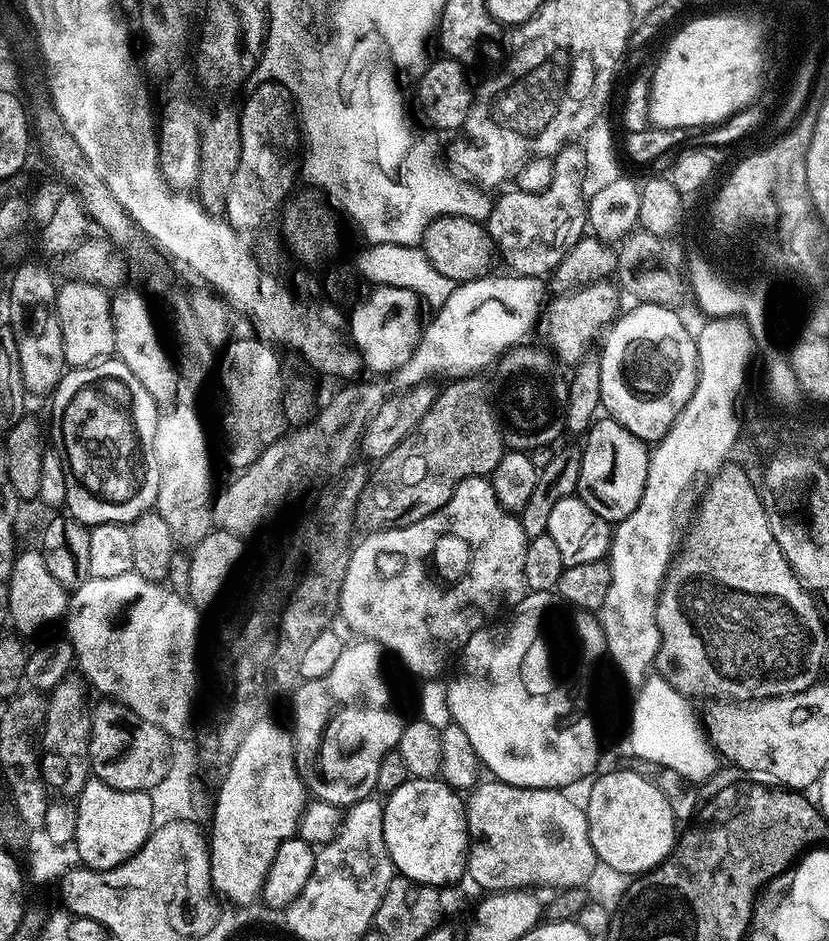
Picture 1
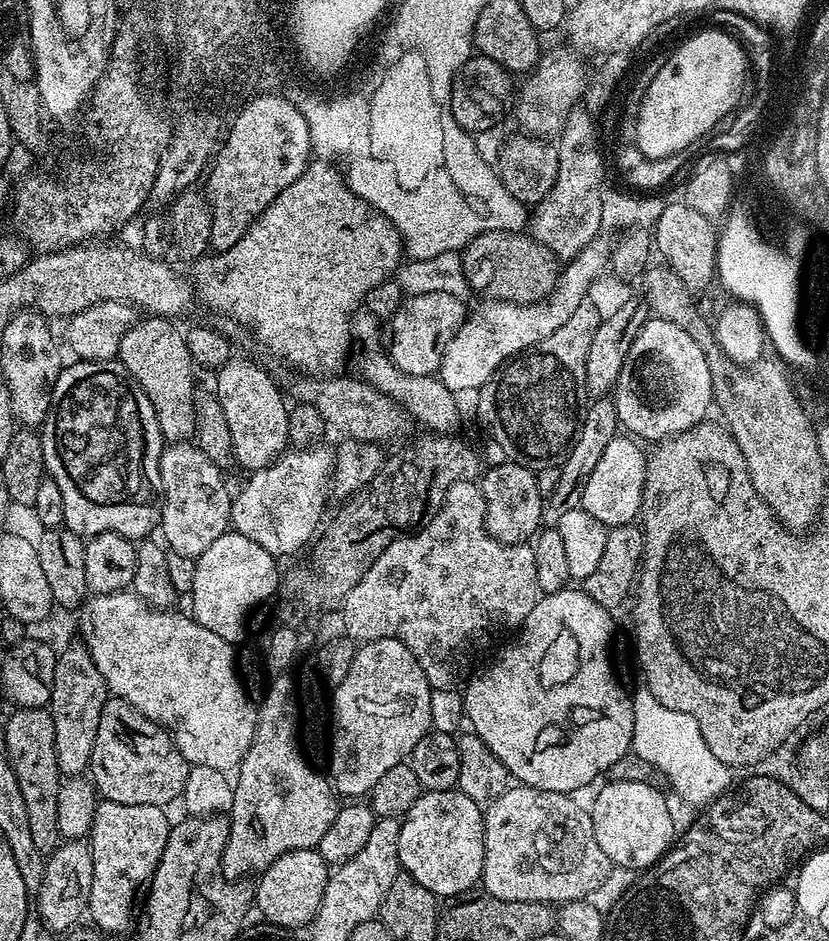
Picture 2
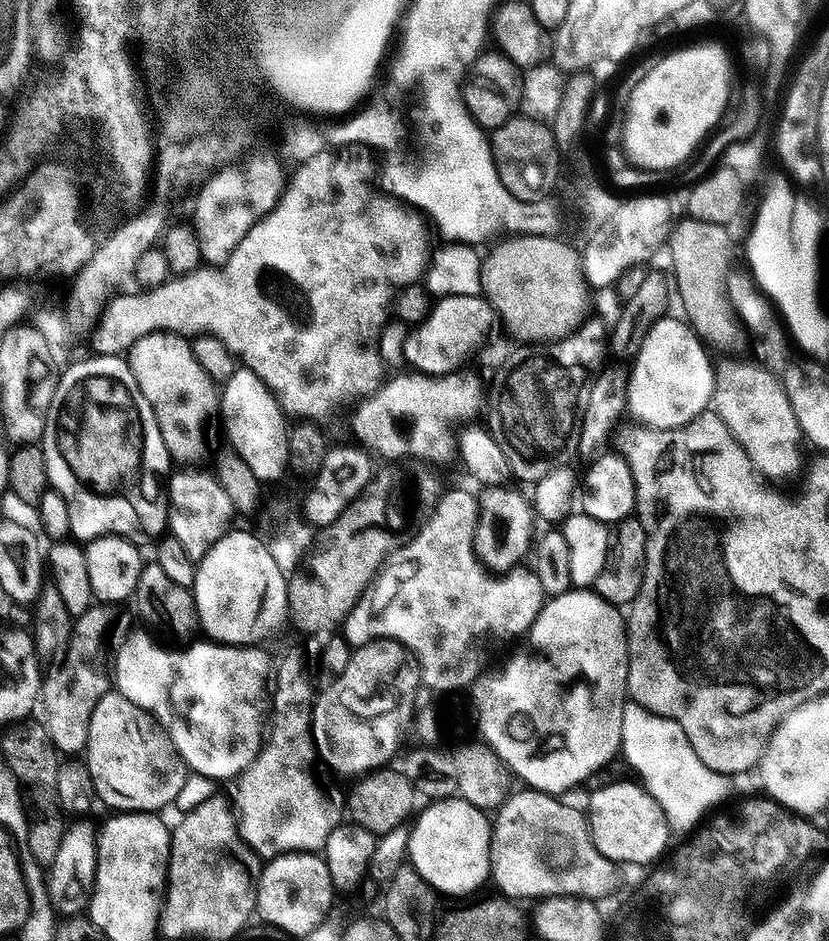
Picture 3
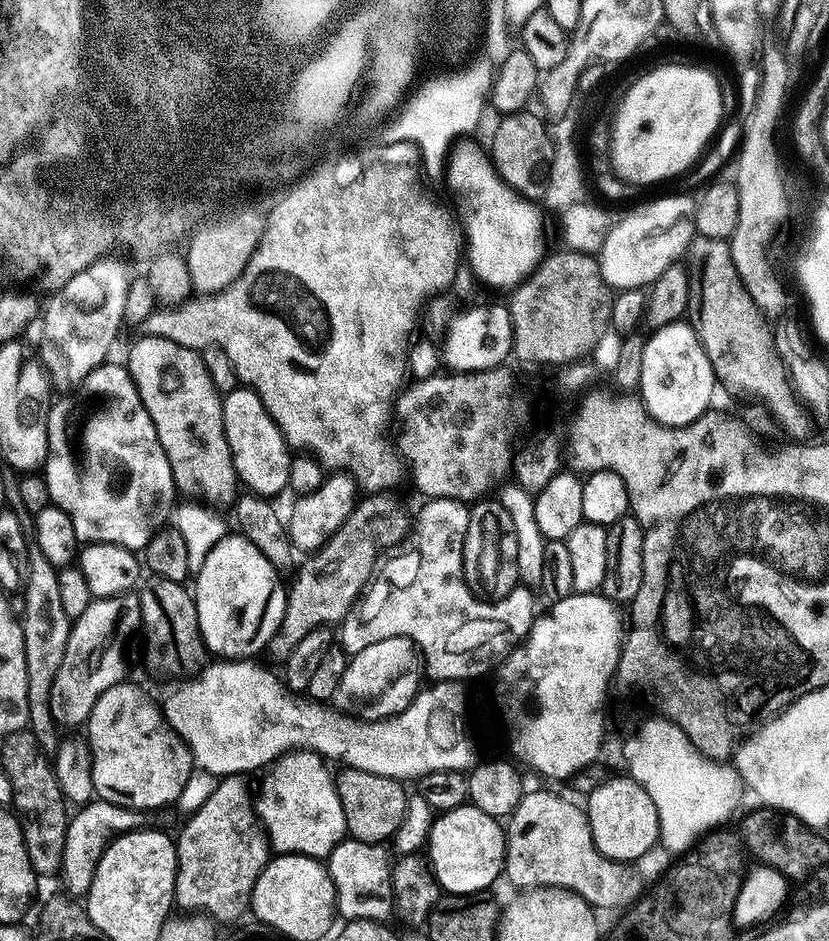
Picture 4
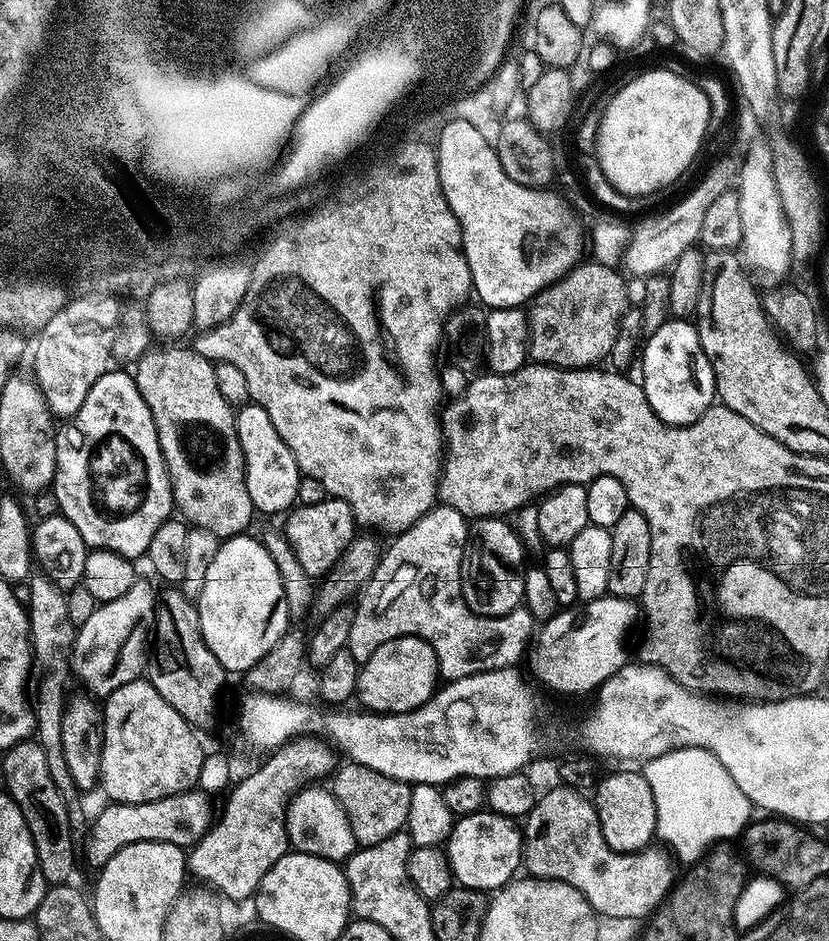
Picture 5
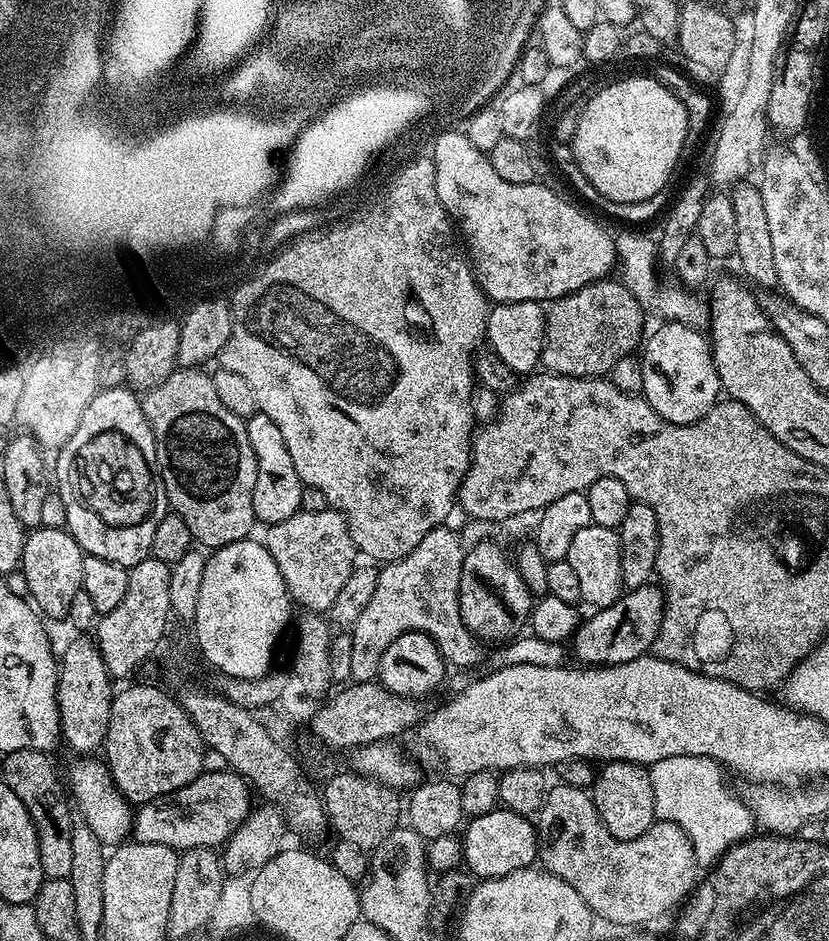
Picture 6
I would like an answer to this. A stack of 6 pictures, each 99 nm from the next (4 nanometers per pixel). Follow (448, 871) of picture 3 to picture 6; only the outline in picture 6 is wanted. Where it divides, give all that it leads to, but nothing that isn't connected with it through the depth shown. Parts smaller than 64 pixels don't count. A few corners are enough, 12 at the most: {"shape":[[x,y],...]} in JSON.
{"shape":[[498,806],[462,832],[463,867],[493,880],[538,860],[536,825]]}

